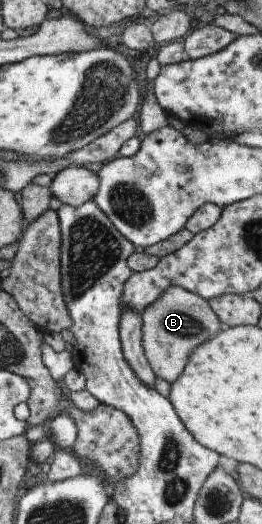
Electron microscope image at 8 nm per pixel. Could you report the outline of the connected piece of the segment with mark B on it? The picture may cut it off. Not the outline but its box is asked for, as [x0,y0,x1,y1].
[140,286,224,383]

